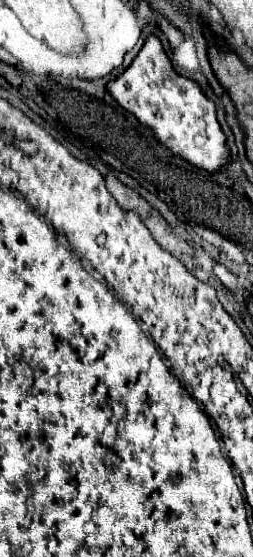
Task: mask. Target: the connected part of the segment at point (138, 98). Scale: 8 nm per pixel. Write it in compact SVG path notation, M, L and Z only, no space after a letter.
M155 34L145 40L131 66L107 84L107 92L115 96L115 102L121 108L129 110L141 124L145 124L159 144L169 148L173 156L181 156L189 164L213 174L227 168L231 162L227 136L219 126L213 100L203 94L195 80L189 80L173 70L171 60Z

